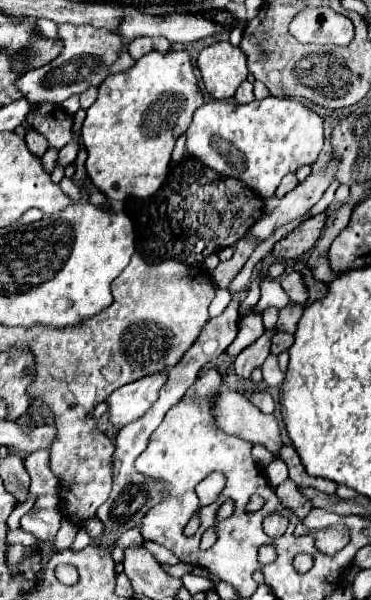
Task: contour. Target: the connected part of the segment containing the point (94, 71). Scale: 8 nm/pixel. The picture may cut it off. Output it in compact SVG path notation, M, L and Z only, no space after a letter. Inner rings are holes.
M69 23L59 25L59 35L63 37L63 51L61 55L39 67L39 69L31 69L27 71L19 81L17 87L23 93L23 97L31 103L53 103L53 105L61 105L65 99L69 99L71 95L79 95L83 91L87 91L89 87L99 85L107 75L109 75L109 67L111 63L115 63L115 55L119 51L121 37L109 31L99 31L93 27L75 27Z

